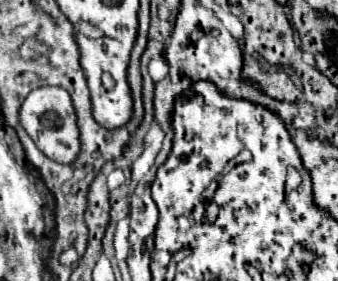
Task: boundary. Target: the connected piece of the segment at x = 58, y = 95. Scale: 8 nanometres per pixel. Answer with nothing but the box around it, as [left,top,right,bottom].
[20,86,80,164]

